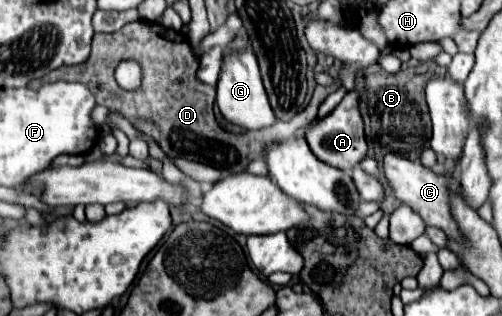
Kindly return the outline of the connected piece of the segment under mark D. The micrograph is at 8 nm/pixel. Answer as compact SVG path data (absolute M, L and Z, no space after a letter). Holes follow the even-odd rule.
M136 20L114 34L94 34L90 58L82 62L82 66L58 68L46 78L30 82L30 88L40 88L46 82L58 80L84 82L100 106L120 112L138 132L150 134L166 152L166 156L202 162L220 170L222 174L238 174L242 168L248 168L252 158L264 156L268 144L292 138L298 126L306 126L312 118L316 118L318 106L324 102L324 98L342 86L340 80L336 80L332 86L316 86L310 104L290 122L274 122L258 132L234 134L218 126L212 112L216 88L202 84L196 78L196 70L198 60L182 32L164 28L162 24ZM122 60L134 60L144 70L144 84L136 90L120 88L114 78L114 70Z

